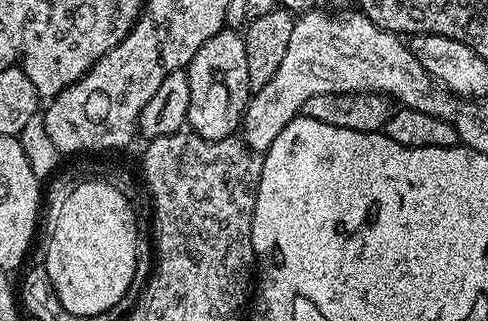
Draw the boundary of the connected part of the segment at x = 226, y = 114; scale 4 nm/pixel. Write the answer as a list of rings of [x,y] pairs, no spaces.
[[[225,29],[214,33],[187,68],[190,81],[190,109],[187,126],[203,139],[226,139],[241,130],[244,111],[248,108],[250,88],[246,73],[246,45],[239,30]]]

